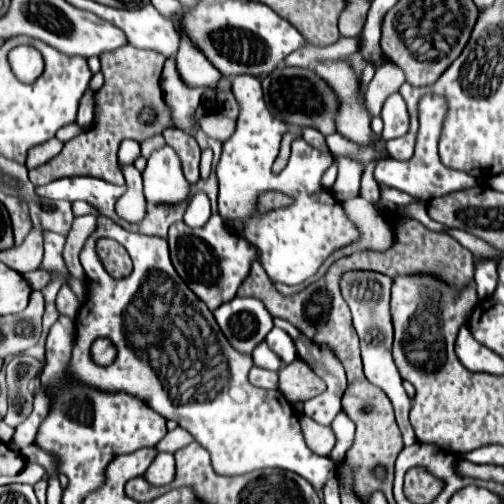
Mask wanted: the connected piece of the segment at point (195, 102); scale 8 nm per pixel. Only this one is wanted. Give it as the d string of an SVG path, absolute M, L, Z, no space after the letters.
M167 60L161 72L161 90L167 106L171 108L175 126L185 134L195 136L197 124L193 124L193 118L201 102L201 92L205 92L205 88L185 88L177 74L175 60Z

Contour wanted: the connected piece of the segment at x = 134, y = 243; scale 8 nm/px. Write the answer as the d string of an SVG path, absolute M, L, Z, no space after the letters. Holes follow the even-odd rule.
M99 218L97 232L87 240L89 250L99 238L113 238L121 242L133 260L133 272L123 280L103 276L103 280L95 278L87 282L89 298L85 300L77 318L77 342L72 350L71 362L67 366L69 378L99 392L127 392L129 396L159 412L163 418L175 420L201 446L209 450L217 474L237 476L263 468L281 468L297 472L299 476L309 480L317 492L323 492L327 480L335 476L333 462L325 456L317 456L305 446L299 430L297 412L281 392L257 388L247 380L247 372L253 366L251 356L239 354L227 342L205 302L191 292L191 288L179 278L177 272L173 272L175 268L169 260L167 240L127 232L109 218ZM103 336L109 338L117 348L117 358L107 368L93 364L89 356L91 342Z

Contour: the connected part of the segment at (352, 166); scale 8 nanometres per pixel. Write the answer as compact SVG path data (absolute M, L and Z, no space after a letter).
M337 156L337 168L339 168L339 176L333 184L333 192L343 202L343 200L357 196L365 164L361 164L359 160L353 160L349 156Z

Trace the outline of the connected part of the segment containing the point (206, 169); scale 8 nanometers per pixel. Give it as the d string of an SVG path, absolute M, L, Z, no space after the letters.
M203 150L200 161L200 176L203 179L208 178L212 170L213 152L212 150Z

